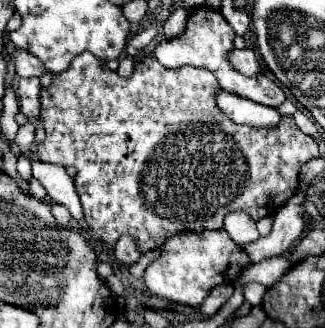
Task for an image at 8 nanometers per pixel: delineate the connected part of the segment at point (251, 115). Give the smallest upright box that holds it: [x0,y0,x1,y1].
[216,90,282,128]

